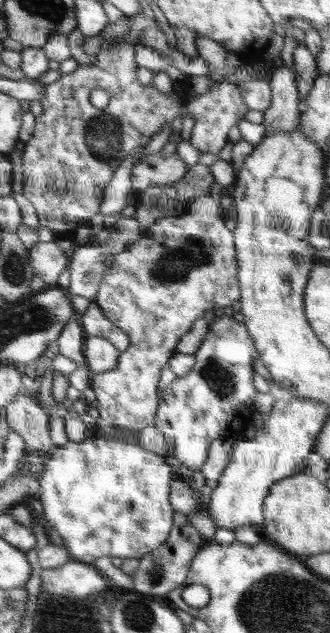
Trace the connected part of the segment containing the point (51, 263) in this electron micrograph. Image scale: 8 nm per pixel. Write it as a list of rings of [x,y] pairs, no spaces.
[[[56,241],[38,242],[33,248],[28,248],[30,265],[35,275],[43,279],[47,287],[54,287],[60,274],[69,266],[70,256],[66,255]]]

